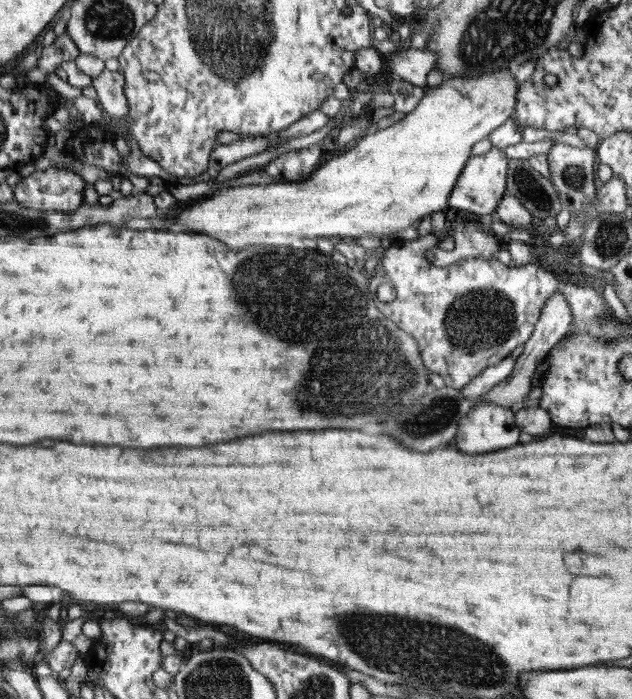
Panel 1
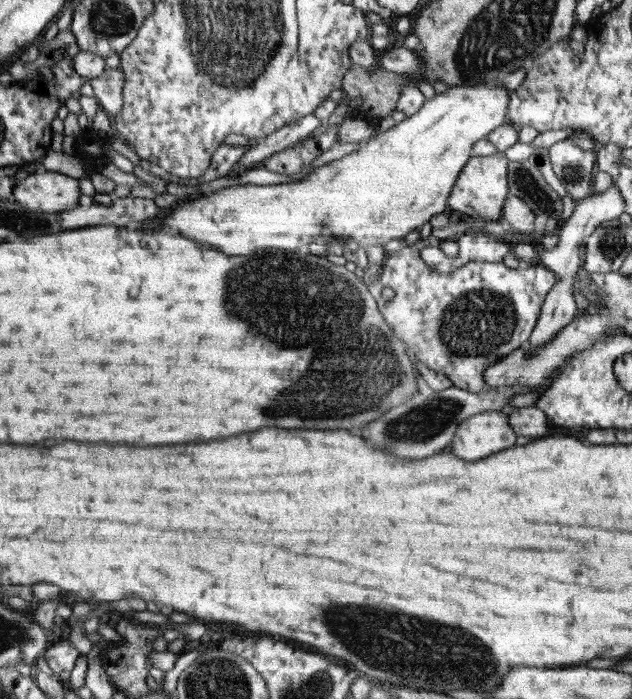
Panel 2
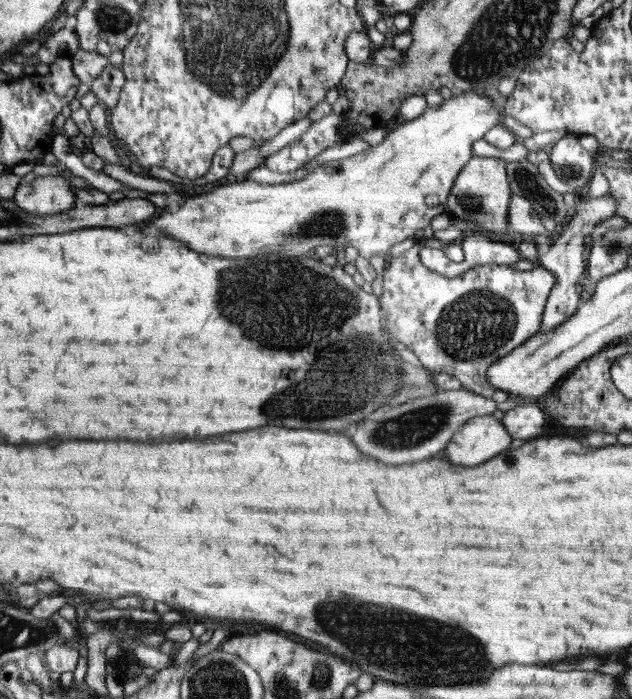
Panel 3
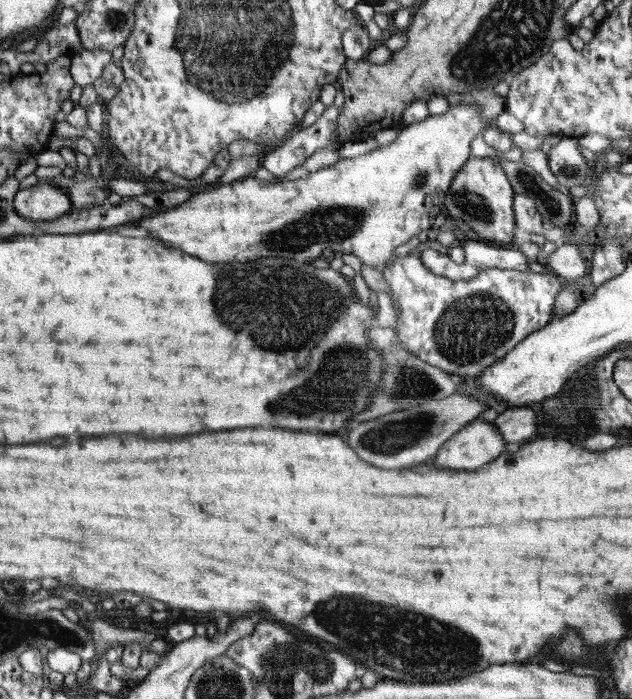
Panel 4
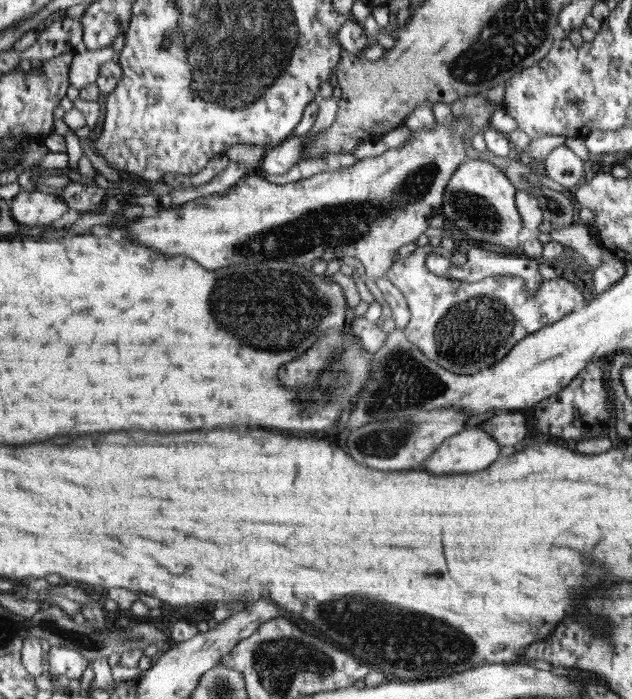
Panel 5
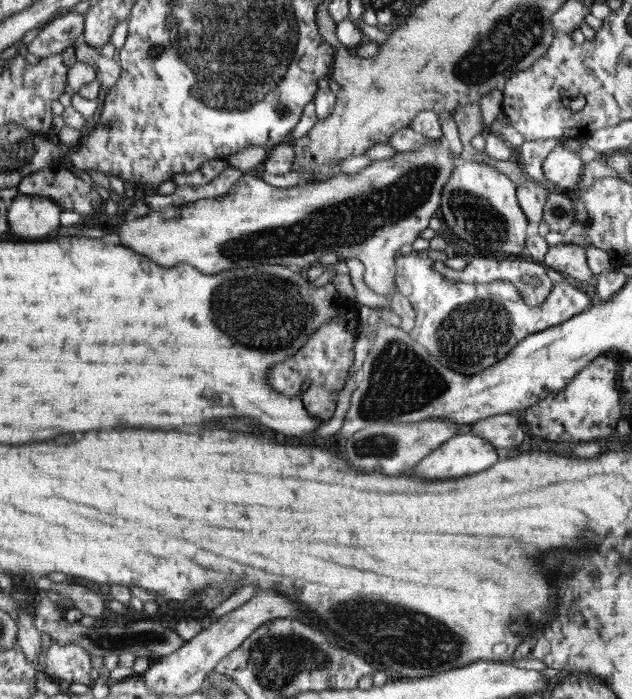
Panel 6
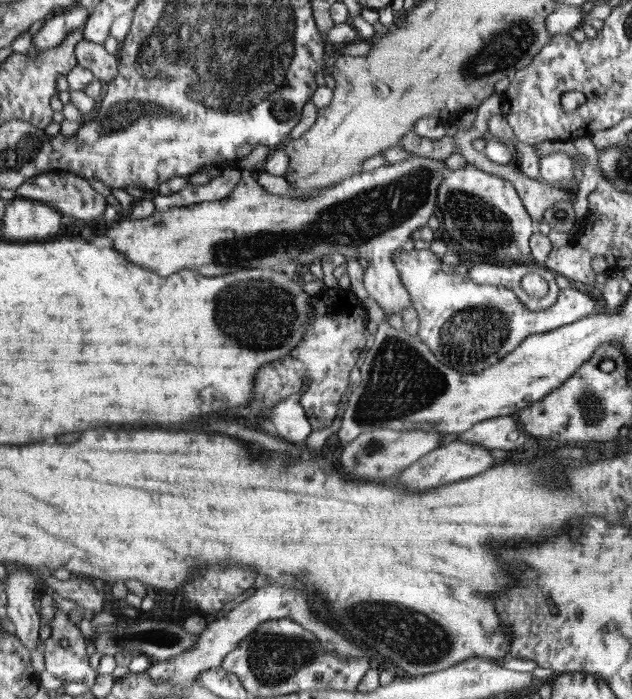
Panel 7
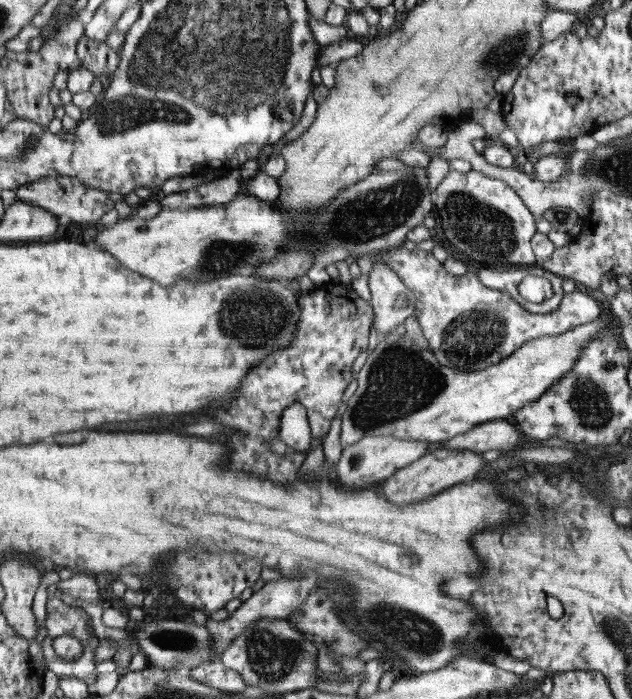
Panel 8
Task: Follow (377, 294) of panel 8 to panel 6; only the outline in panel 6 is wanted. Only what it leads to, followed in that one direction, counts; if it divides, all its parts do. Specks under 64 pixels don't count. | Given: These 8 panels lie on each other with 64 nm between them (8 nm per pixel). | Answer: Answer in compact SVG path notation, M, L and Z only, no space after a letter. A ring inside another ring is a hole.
M444 136L438 138L439 143L436 144L436 146L434 146L433 140L434 139L426 139L425 146L420 148L420 150L416 150L416 152L397 152L397 154L394 154L390 159L386 158L372 161L372 164L366 166L366 168L361 169L357 173L336 173L324 180L318 179L317 181L298 183L298 185L289 188L277 188L267 184L261 177L258 177L254 173L244 173L240 175L239 179L224 196L216 199L200 199L178 207L168 206L163 211L151 211L145 217L131 217L120 225L120 227L115 230L115 233L120 237L120 244L134 249L138 254L146 255L148 258L154 260L154 262L162 264L162 266L171 267L178 263L185 262L196 266L197 269L201 270L203 273L204 270L206 270L206 274L218 274L225 270L238 268L238 266L242 266L242 264L244 264L244 266L254 266L254 264L282 264L282 266L290 267L292 270L298 272L302 270L302 268L305 270L309 266L317 264L322 254L334 252L341 260L358 258L365 266L364 282L371 290L376 292L376 294L386 297L386 294L390 292L390 294L395 295L395 293L400 293L396 285L396 257L400 254L400 250L403 248L404 244L412 245L414 240L418 238L418 234L420 234L424 228L428 228L430 218L436 216L436 210L441 208L440 196L443 196L442 188L445 188L446 182L449 181L458 163L454 160L454 154L450 152L450 146L444 143Z

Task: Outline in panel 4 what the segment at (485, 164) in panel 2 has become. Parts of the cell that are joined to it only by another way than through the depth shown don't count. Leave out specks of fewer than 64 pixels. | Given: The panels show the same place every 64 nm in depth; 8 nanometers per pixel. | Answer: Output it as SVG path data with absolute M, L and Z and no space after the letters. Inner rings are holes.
M471 156L451 183L446 197L446 214L449 218L464 221L482 240L492 244L512 244L512 236L515 235L512 198L514 189L510 186L502 165L493 158Z

